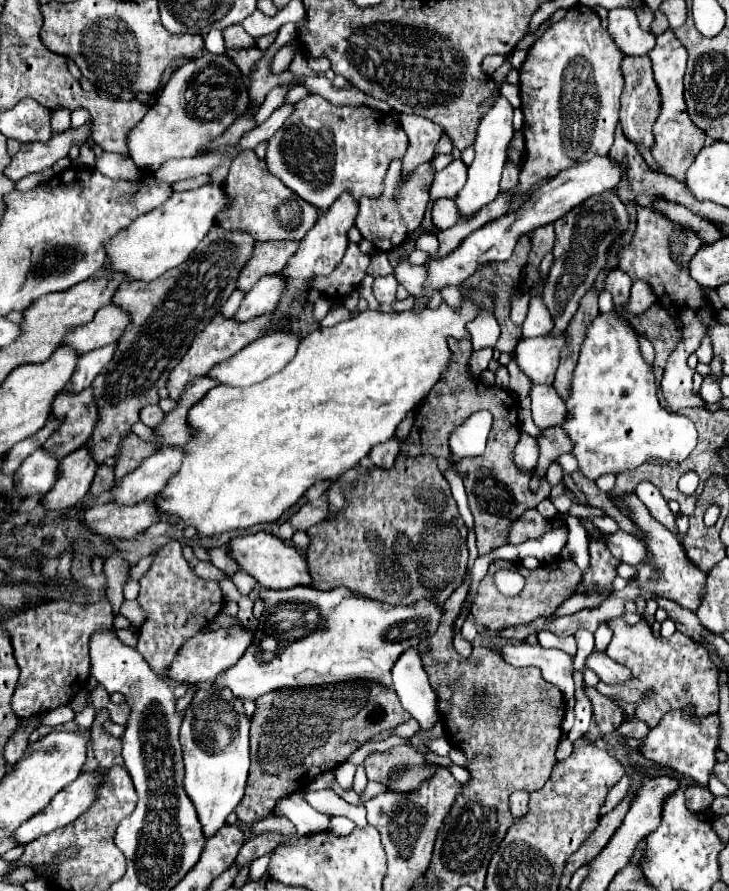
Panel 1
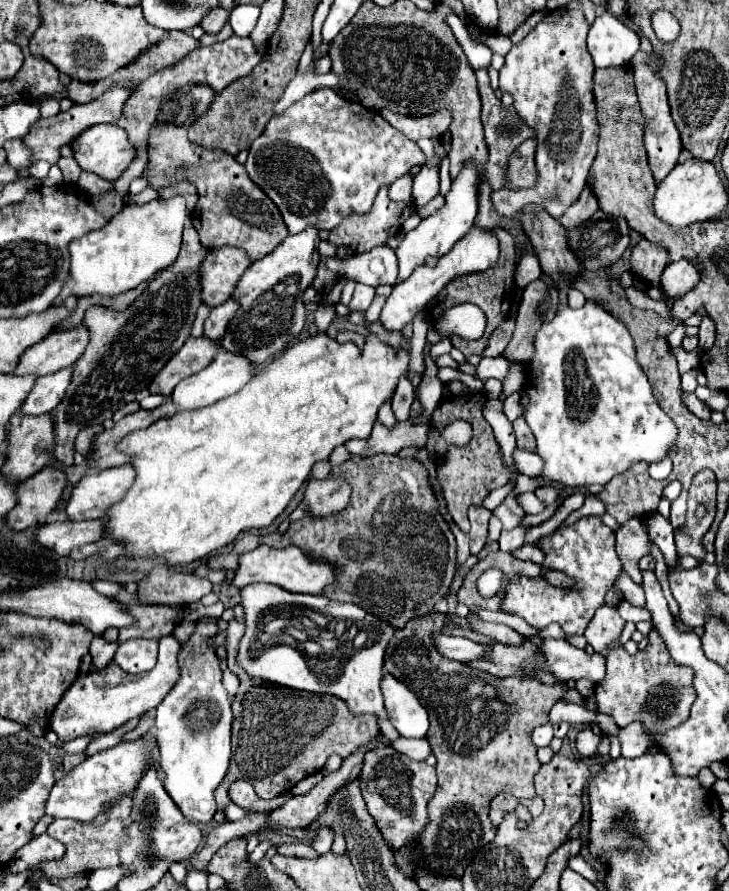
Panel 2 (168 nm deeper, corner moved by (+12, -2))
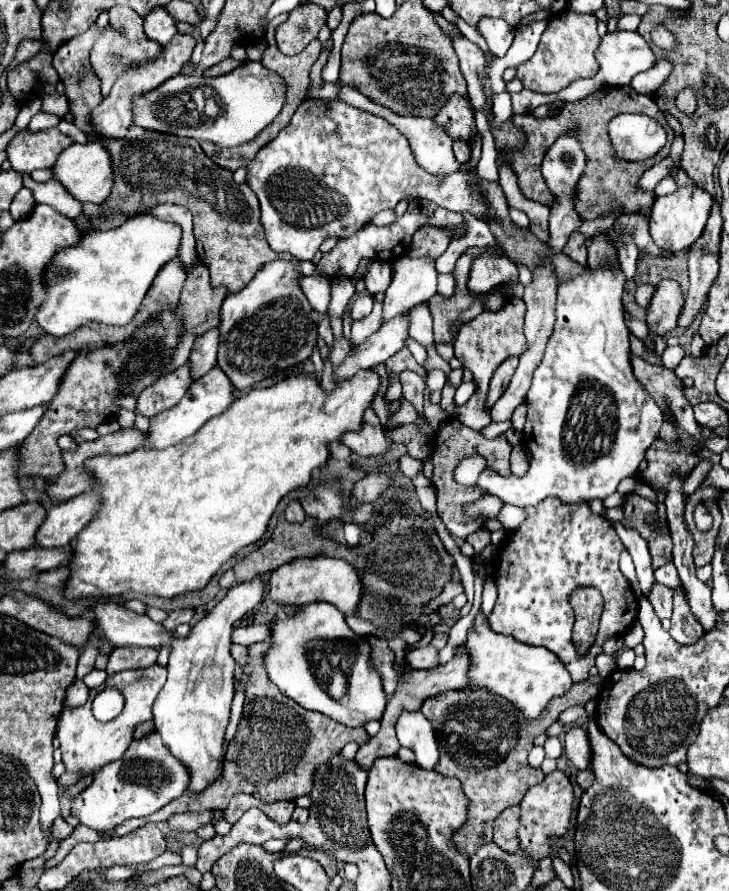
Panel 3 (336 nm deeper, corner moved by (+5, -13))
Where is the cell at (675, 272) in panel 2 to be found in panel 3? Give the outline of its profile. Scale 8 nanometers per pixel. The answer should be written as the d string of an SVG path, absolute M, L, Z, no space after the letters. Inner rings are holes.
M662 280L656 286L656 292L652 296L652 302L650 302L648 314L646 314L648 338L642 340L646 350L654 352L654 338L666 336L672 328L676 328L682 304L684 304L684 300L682 300L678 282Z

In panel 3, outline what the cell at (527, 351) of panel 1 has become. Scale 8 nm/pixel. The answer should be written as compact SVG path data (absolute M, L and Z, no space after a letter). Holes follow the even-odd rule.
M462 382L462 384L458 386L456 394L454 394L454 404L456 404L456 406L462 406L462 404L474 394L474 390L476 390L474 382Z

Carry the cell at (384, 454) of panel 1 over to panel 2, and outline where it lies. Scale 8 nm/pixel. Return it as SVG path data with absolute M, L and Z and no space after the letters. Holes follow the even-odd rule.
M411 417L405 423L397 423L393 429L387 429L377 421L369 439L351 439L345 447L359 457L371 457L377 453L397 455L403 447L425 447L427 427L429 425L423 417Z

